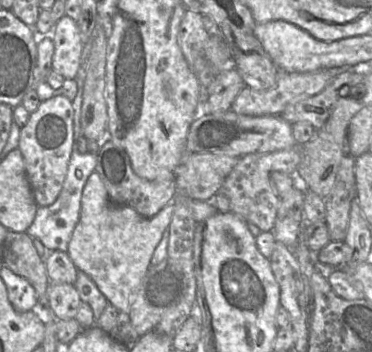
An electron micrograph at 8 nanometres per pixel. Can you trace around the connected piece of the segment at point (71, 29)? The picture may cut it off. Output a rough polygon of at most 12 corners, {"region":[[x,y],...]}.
{"region":[[76,21],[54,26],[52,69],[75,78],[83,43]]}

